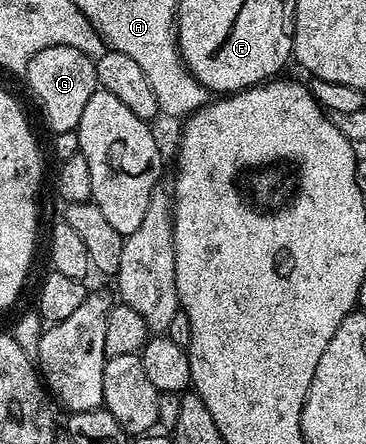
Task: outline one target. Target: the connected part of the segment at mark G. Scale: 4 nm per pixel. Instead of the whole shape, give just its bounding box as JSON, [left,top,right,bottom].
[24,45,100,134]

